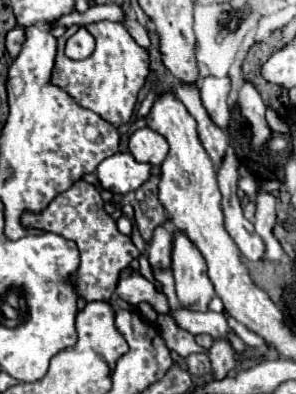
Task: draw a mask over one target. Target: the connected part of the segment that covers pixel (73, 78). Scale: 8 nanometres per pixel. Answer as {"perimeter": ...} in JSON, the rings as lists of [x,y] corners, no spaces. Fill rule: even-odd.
{"perimeter":[[[97,21],[87,25],[87,31],[95,37],[95,51],[83,61],[73,61],[63,53],[65,41],[73,33],[77,33],[75,25],[69,27],[63,37],[57,39],[57,57],[51,73],[51,83],[67,91],[77,105],[95,111],[111,125],[125,125],[131,119],[137,95],[149,77],[149,55],[143,47],[135,43],[123,23]]]}

